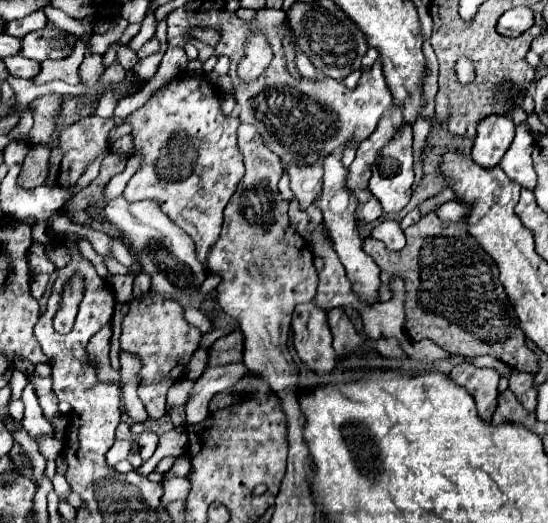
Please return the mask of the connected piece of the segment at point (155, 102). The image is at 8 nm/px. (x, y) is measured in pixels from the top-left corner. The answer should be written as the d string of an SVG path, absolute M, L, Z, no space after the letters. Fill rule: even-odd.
M186 73L172 85L158 89L144 107L126 117L126 123L132 123L134 127L132 129L134 147L136 151L144 153L144 161L142 167L136 171L136 175L128 181L124 189L124 199L128 203L144 199L156 201L160 209L170 217L170 221L182 227L194 239L200 261L206 261L212 243L216 243L220 235L222 211L226 203L232 199L240 175L244 175L242 155L236 145L236 129L240 121L234 115L232 117L222 115L218 89L204 75Z

